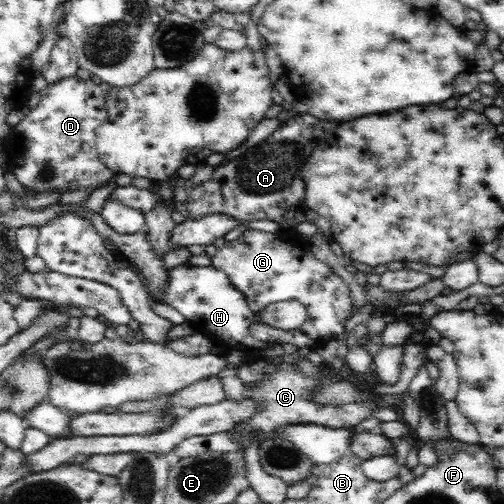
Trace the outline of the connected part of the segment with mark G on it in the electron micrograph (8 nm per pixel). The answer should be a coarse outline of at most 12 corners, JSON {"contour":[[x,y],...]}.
{"contour":[[294,227],[249,229],[211,258],[251,312],[296,300],[266,344],[318,350],[344,332],[349,290]]}

